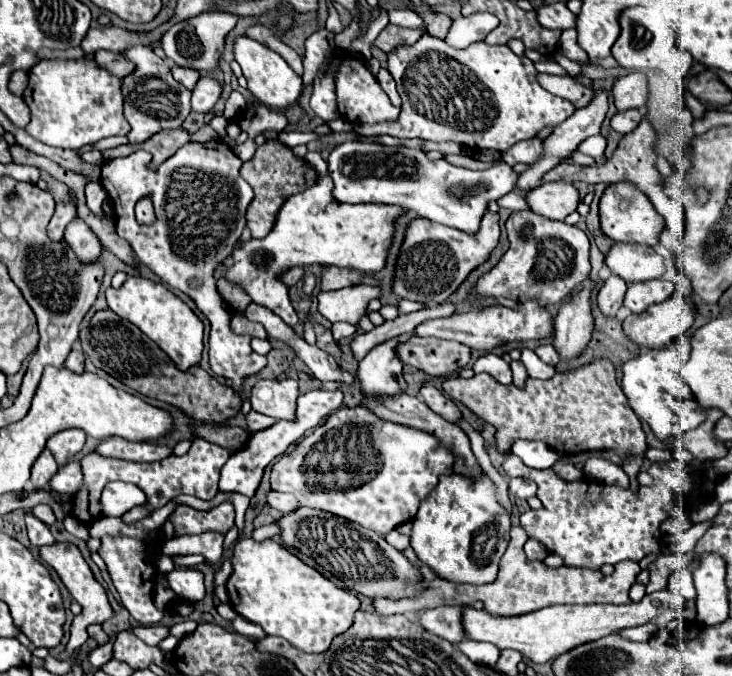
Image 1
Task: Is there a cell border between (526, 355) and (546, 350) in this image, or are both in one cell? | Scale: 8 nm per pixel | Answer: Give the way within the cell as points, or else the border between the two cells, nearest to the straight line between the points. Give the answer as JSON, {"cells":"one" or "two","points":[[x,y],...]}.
{"cells":"two","points":[[534,351],[536,353],[536,356],[538,356],[538,358],[541,361],[543,361],[544,364],[549,364],[551,367],[555,368]]}

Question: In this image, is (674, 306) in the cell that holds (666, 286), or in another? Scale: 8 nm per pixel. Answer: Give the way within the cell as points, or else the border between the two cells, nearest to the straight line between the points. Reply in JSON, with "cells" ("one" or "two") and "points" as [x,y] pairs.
{"cells":"two","points":[[627,313],[642,313],[649,305],[662,303],[665,299],[674,295]]}

